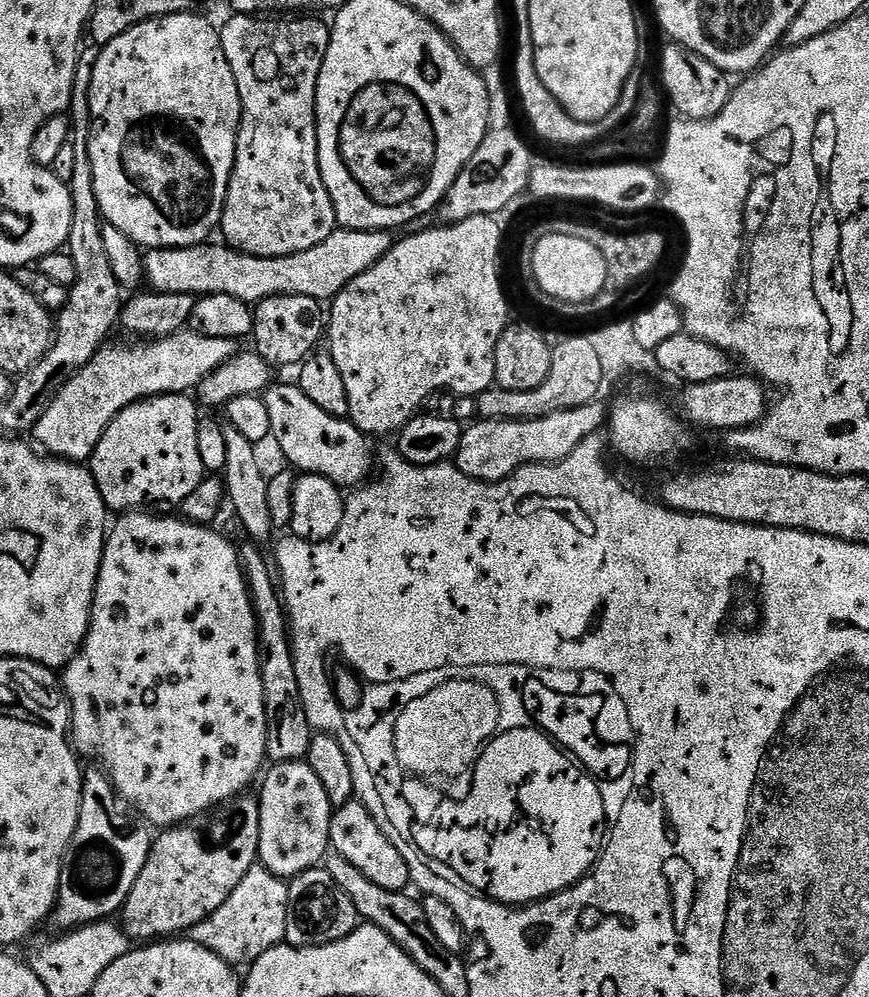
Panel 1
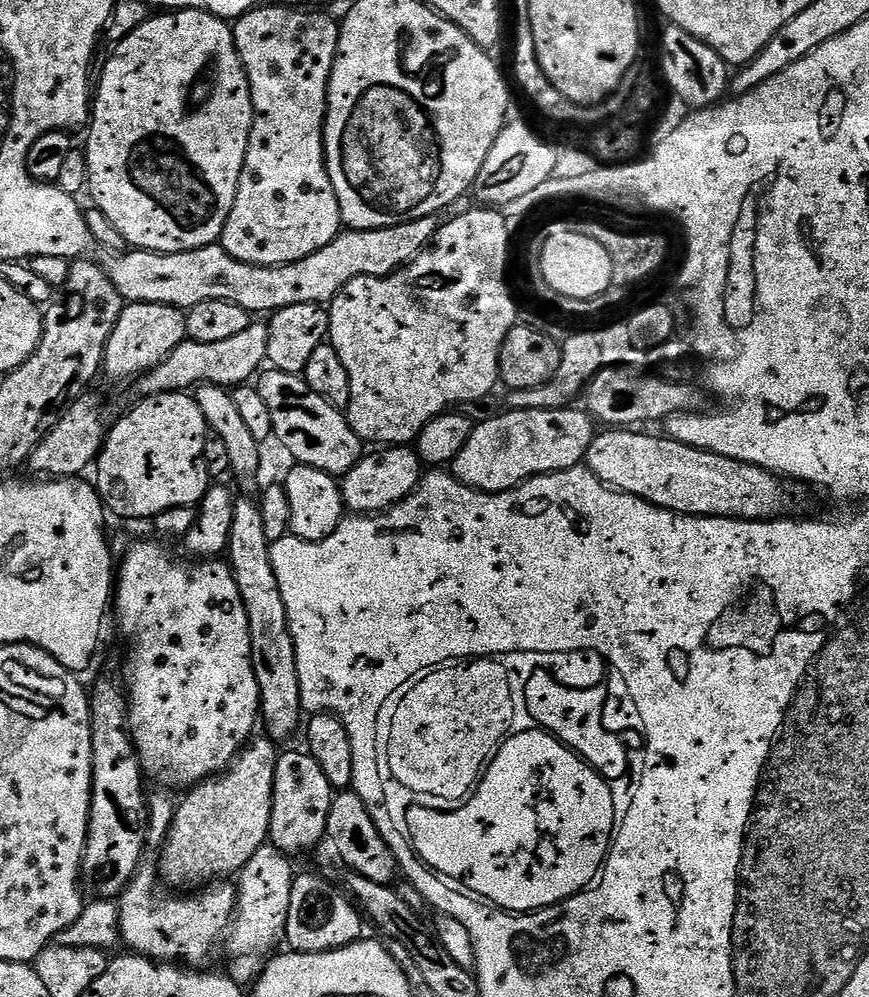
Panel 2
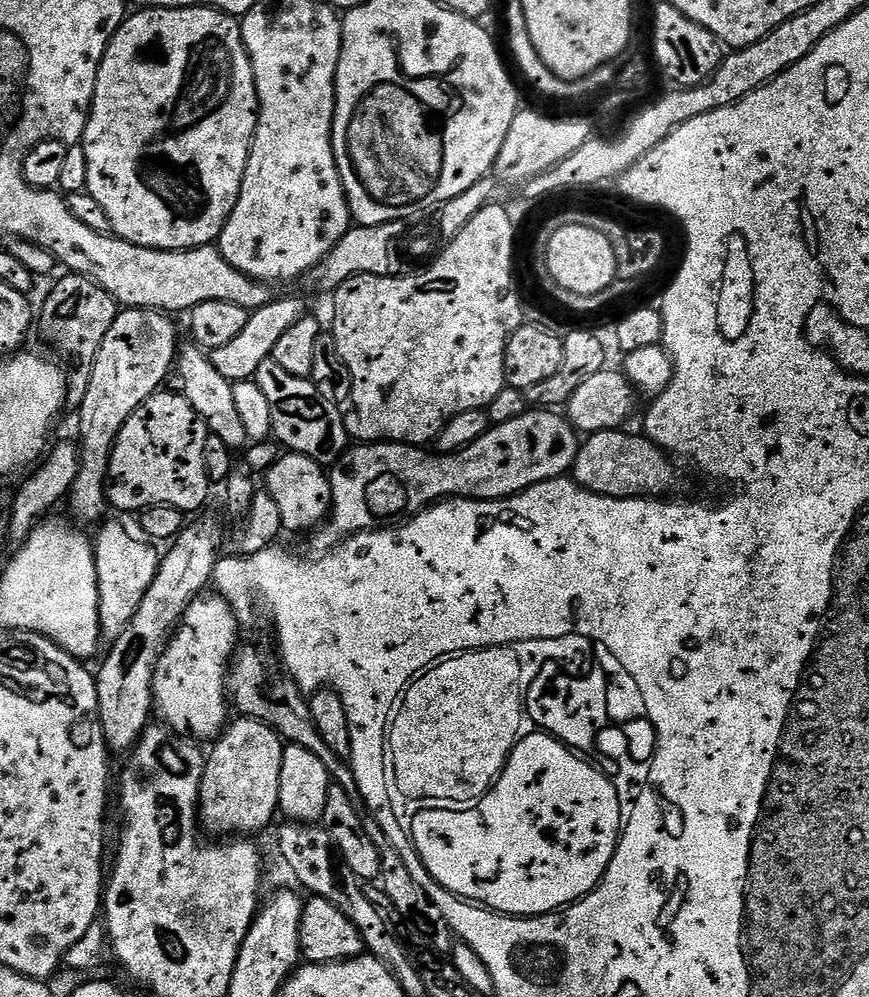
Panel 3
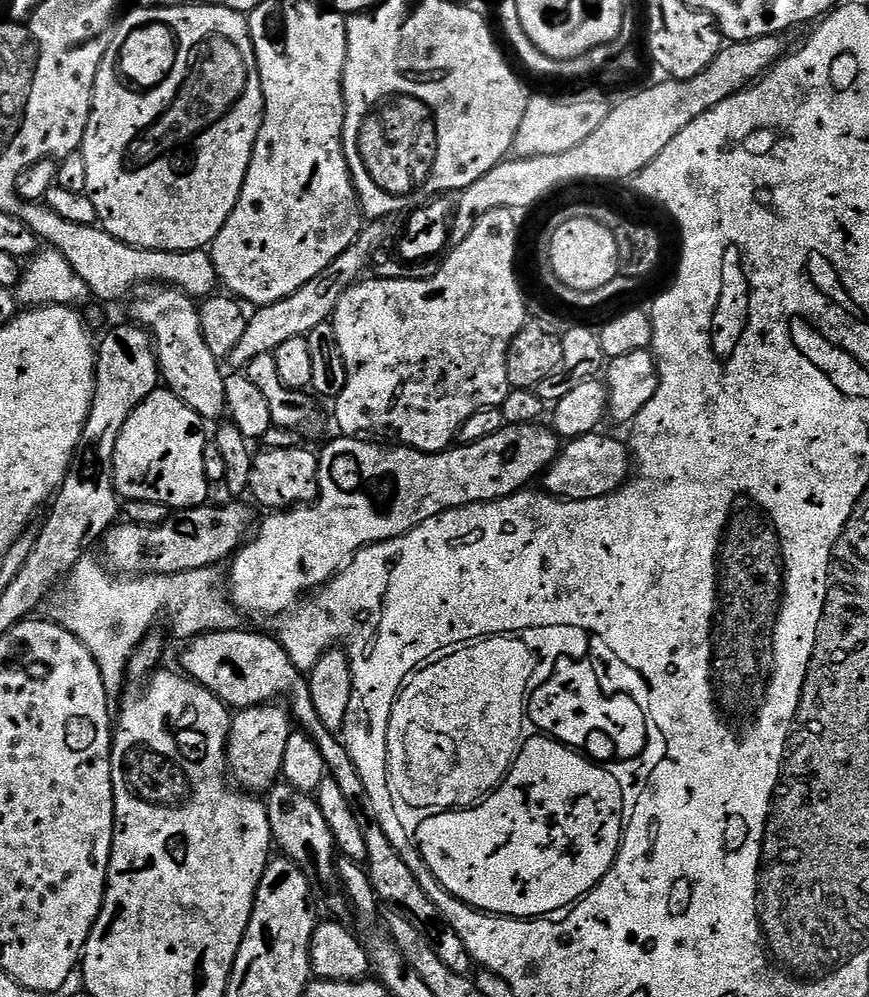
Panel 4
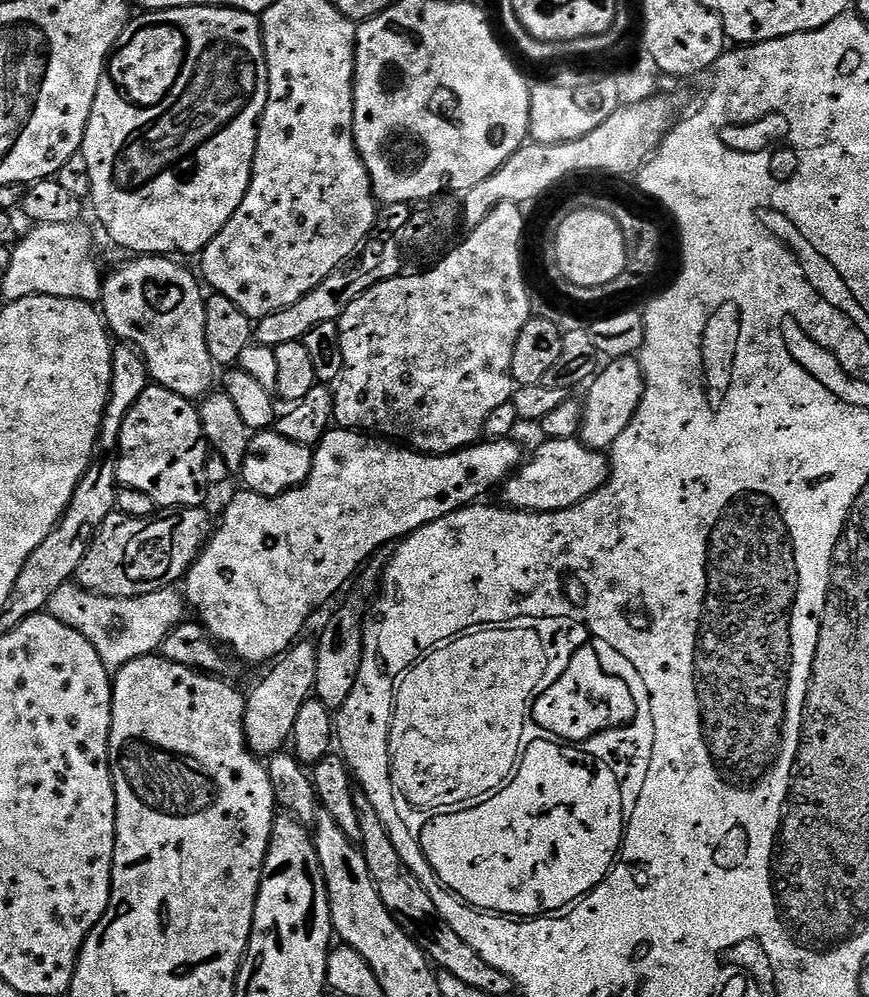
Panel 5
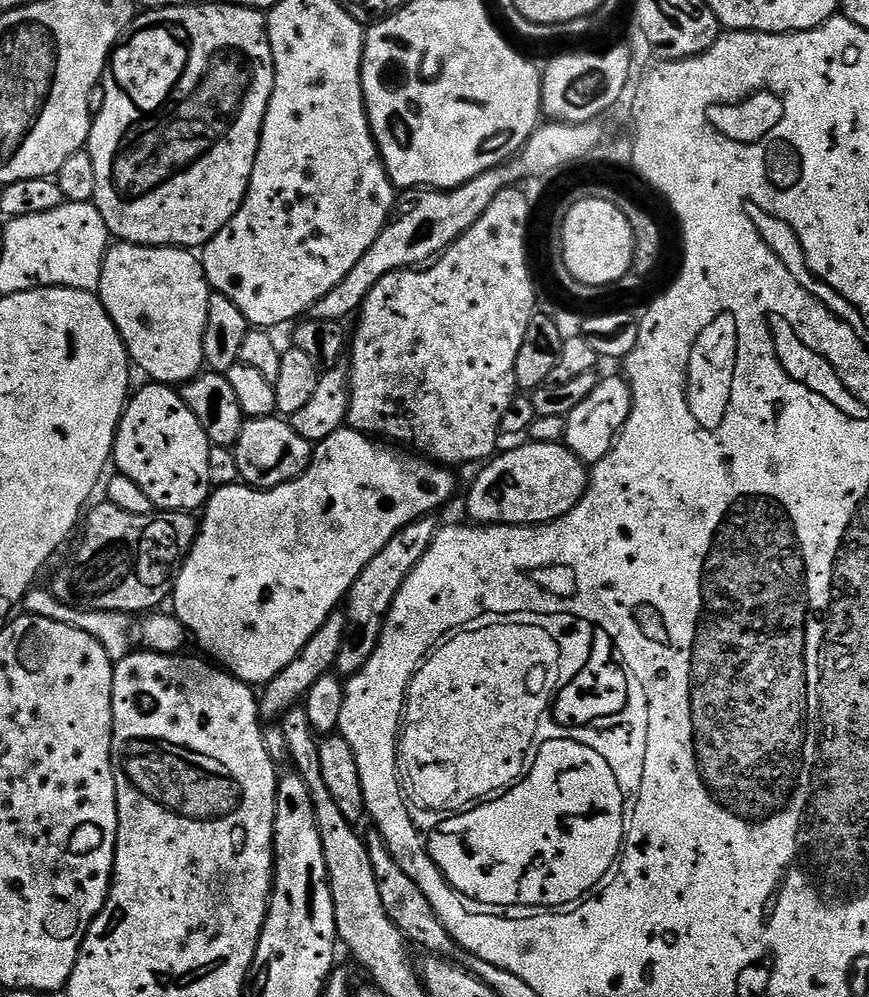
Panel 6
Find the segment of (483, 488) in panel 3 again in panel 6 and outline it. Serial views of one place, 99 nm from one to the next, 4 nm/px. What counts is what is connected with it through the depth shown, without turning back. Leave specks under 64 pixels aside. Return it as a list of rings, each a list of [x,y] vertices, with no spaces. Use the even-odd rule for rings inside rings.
[[[345,426],[339,428],[334,434],[330,434],[330,438],[319,441],[315,445],[312,465],[290,483],[265,490],[237,482],[225,488],[215,489],[209,496],[207,504],[202,509],[204,521],[202,519],[199,521],[196,540],[174,577],[170,604],[176,607],[174,615],[180,620],[187,635],[193,641],[196,639],[200,643],[202,651],[209,652],[209,654],[204,654],[211,657],[217,665],[231,672],[233,676],[238,677],[239,680],[243,680],[245,684],[263,686],[269,680],[273,680],[294,660],[302,650],[302,646],[306,646],[306,642],[314,638],[316,631],[327,622],[329,616],[341,607],[342,601],[352,588],[352,583],[370,562],[370,558],[374,558],[374,554],[378,554],[378,550],[382,550],[382,546],[386,546],[386,542],[390,542],[390,538],[394,538],[398,530],[402,530],[410,522],[417,520],[419,516],[435,513],[437,511],[435,508],[442,507],[455,494],[456,480],[448,473],[451,471],[447,467],[427,458],[421,458],[419,455],[409,454],[404,450],[391,452],[390,449],[383,448],[383,446],[388,447],[363,432],[356,432],[353,428]]]

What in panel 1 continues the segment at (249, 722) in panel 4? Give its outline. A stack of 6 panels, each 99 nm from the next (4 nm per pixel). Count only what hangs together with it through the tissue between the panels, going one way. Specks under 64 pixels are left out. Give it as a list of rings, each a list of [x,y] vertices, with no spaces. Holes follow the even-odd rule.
[[[241,794],[235,800],[228,800],[220,805],[219,808],[213,808],[211,812],[203,817],[201,828],[192,828],[191,823],[179,825],[175,828],[165,828],[152,841],[152,849],[146,858],[146,866],[142,866],[142,874],[138,874],[138,882],[134,882],[134,886],[130,890],[130,894],[126,898],[122,909],[122,929],[132,942],[152,942],[157,938],[172,938],[177,934],[184,934],[190,928],[198,926],[208,916],[214,914],[216,910],[234,893],[238,884],[242,882],[242,878],[246,877],[246,872],[258,863],[260,854],[260,802],[255,795]]]

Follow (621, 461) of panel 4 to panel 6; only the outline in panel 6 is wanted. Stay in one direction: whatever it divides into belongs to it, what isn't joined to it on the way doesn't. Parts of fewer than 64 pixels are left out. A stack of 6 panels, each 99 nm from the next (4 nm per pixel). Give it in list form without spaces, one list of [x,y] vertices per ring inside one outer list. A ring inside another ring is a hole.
[[[527,442],[521,448],[501,451],[495,458],[489,459],[476,476],[472,489],[468,492],[467,519],[476,526],[489,524],[549,524],[551,520],[562,518],[578,506],[586,494],[590,479],[589,469],[563,443],[537,444]]]

